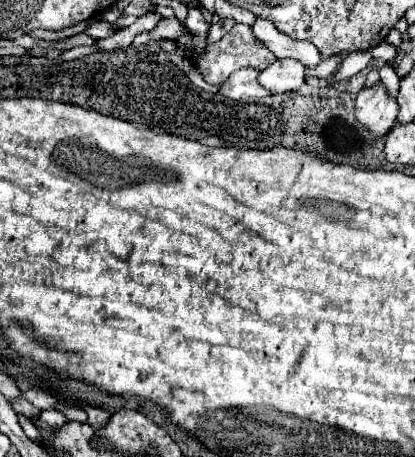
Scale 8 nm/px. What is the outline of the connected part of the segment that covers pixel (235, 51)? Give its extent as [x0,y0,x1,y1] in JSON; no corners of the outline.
[195,23,273,85]

